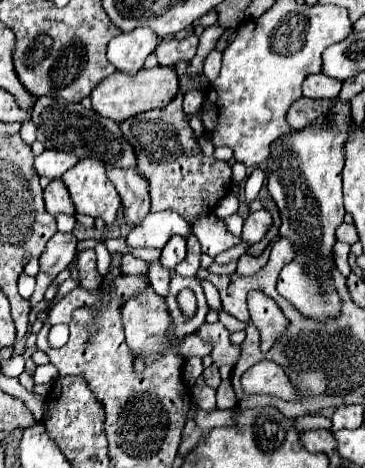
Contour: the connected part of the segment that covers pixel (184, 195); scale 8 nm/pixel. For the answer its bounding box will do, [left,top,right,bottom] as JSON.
[121,93,231,223]

